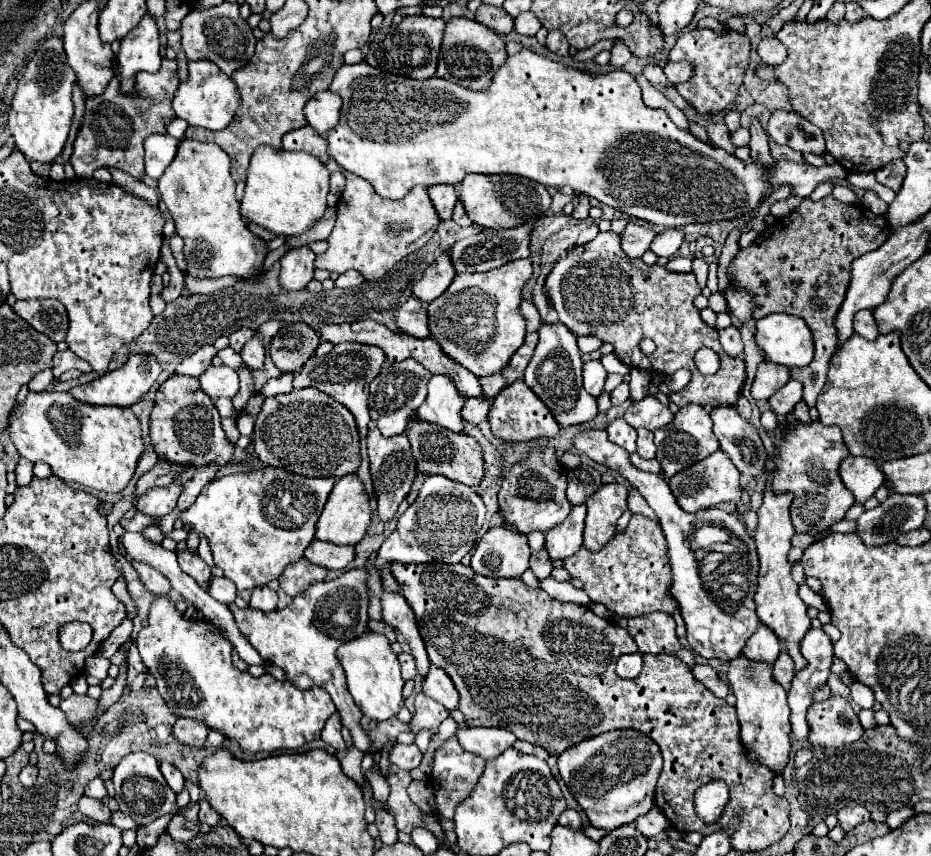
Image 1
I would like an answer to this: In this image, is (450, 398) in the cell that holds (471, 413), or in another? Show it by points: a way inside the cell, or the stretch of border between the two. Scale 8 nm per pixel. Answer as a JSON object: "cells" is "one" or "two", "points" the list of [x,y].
{"cells":"two","points":[[465,424],[463,422],[463,419],[461,418],[460,413],[461,410],[464,408],[464,401],[466,400],[466,398]]}

